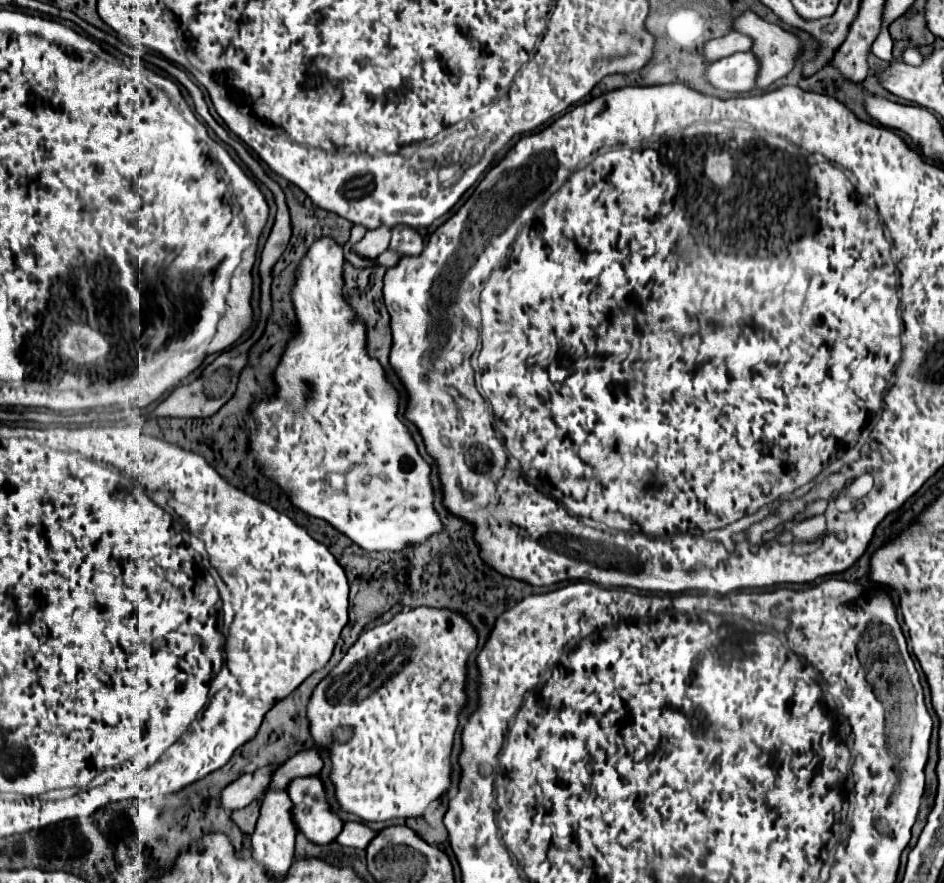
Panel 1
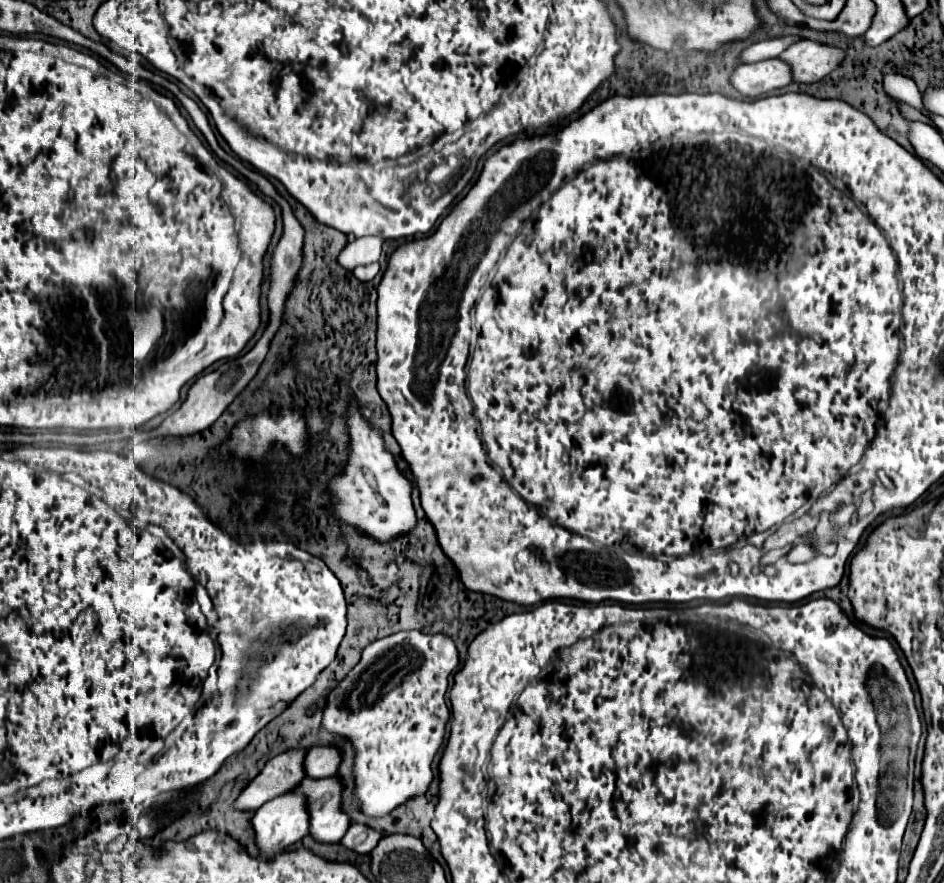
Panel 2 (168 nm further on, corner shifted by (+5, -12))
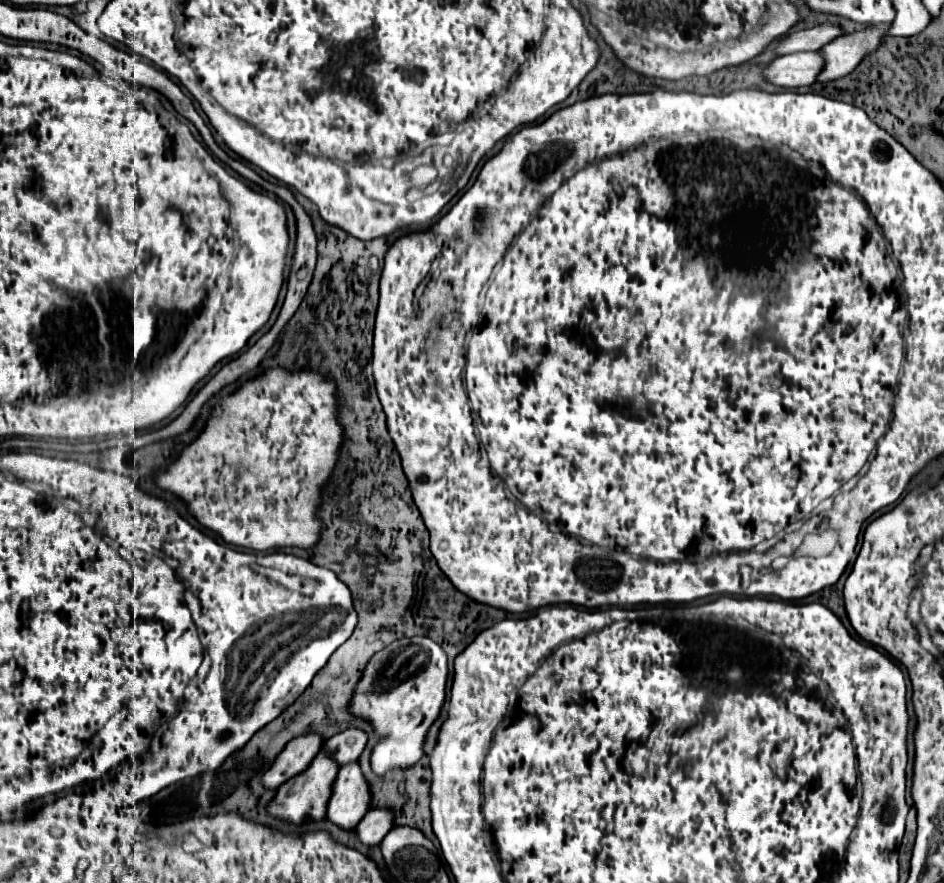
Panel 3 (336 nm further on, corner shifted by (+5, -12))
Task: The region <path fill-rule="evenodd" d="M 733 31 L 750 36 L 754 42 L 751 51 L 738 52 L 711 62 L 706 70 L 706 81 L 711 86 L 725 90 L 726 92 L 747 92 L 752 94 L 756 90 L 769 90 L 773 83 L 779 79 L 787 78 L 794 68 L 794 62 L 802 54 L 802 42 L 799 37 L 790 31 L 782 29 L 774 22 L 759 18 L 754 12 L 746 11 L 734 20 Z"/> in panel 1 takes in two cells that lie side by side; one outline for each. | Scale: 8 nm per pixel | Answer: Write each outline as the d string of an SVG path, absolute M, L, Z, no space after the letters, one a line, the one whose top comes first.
M746 11L734 20L733 31L741 32L750 36L754 42L751 52L754 52L759 61L759 74L757 77L756 90L769 90L773 83L779 79L787 78L794 68L794 62L802 54L802 42L799 37L790 31L782 29L774 22L759 18L754 12Z
M738 52L711 62L706 70L706 81L726 92L756 92L759 61L754 52Z

